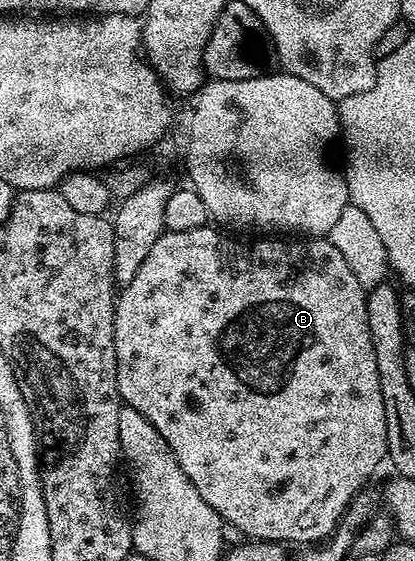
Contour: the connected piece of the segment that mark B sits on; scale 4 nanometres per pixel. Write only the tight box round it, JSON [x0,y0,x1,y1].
[114,225,387,545]

